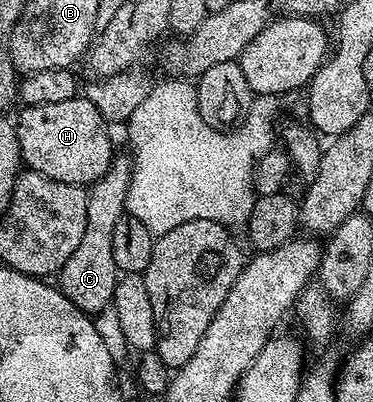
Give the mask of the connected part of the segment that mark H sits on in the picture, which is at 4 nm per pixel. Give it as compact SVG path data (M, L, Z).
M76 97L65 101L53 101L45 105L24 106L23 112L17 115L17 130L19 132L19 153L22 162L30 170L41 173L53 181L65 181L90 185L97 182L109 169L113 158L111 151L111 135L107 132L109 123L103 119L97 107L86 97Z

